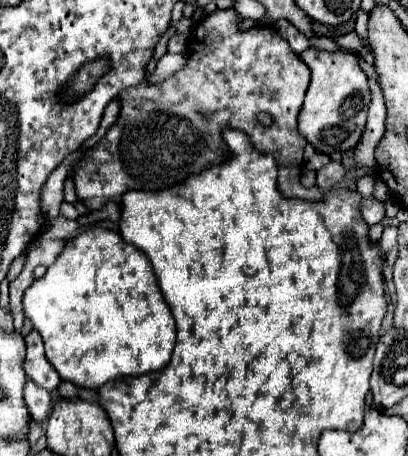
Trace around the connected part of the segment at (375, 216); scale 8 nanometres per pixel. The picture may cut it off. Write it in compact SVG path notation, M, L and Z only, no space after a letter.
M363 198L363 200L365 202L361 204L361 212L363 212L365 222L369 226L383 222L383 218L385 218L385 204L381 200L377 200L377 198Z

